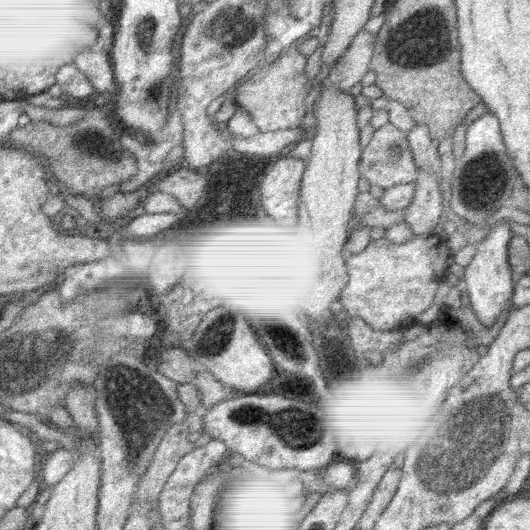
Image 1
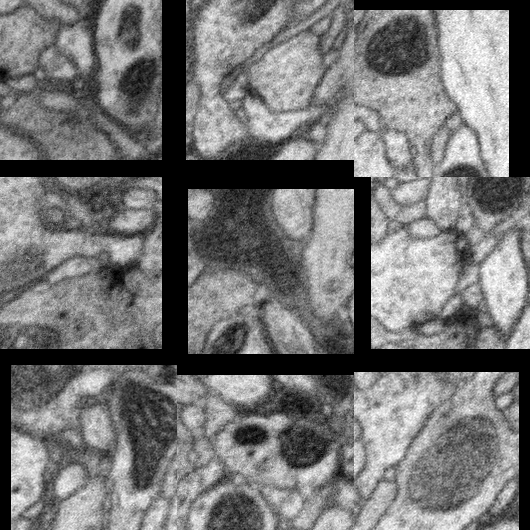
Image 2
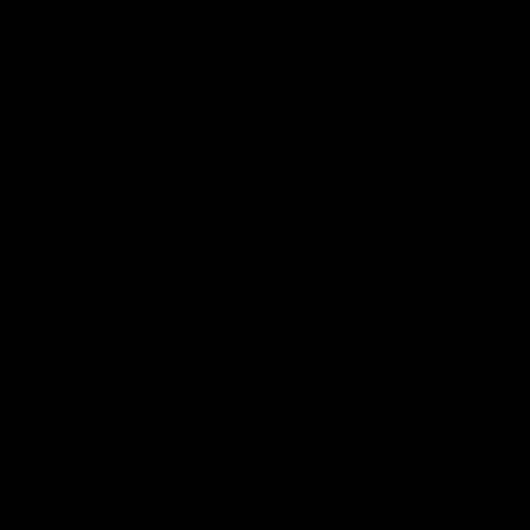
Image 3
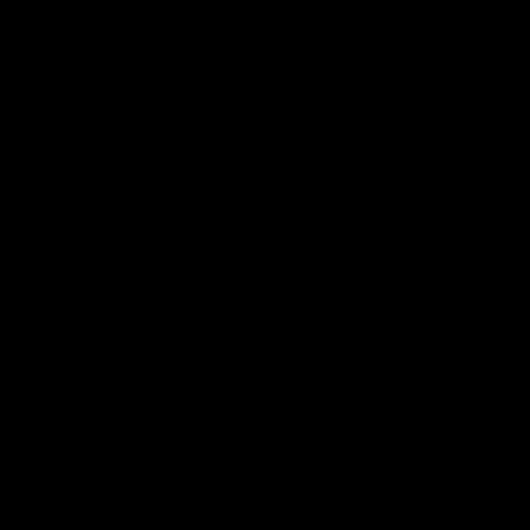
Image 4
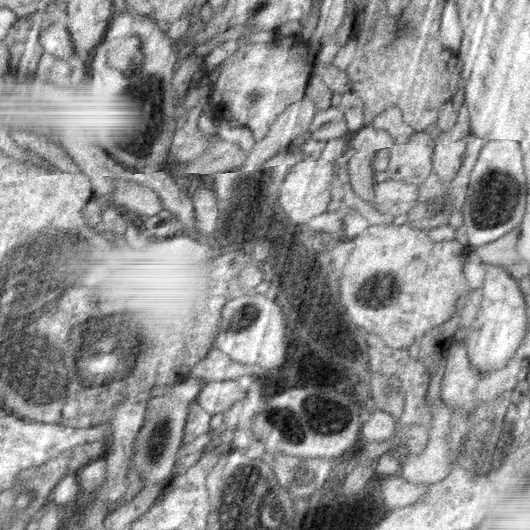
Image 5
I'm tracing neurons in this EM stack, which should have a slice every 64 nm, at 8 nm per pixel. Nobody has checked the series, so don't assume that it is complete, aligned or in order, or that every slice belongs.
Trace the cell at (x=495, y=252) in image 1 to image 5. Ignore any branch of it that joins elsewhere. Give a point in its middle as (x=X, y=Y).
(x=495, y=335)

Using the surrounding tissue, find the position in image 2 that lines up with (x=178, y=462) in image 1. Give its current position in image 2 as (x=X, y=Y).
(x=178, y=483)

